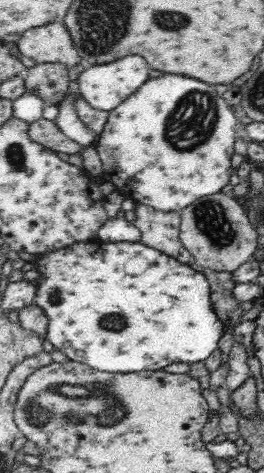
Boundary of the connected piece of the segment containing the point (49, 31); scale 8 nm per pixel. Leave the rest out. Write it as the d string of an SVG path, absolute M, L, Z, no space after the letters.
M63 22L28 29L22 33L17 45L22 55L37 64L58 63L70 70L82 60Z

